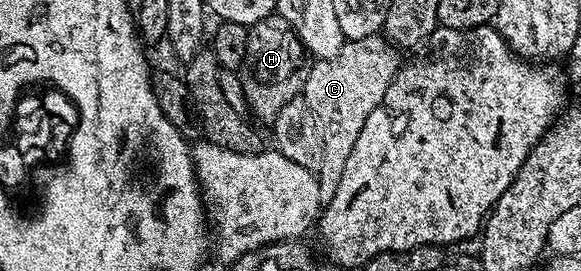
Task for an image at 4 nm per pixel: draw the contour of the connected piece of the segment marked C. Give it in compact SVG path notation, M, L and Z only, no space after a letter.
M380 34L368 35L346 41L334 59L318 59L306 70L303 97L323 129L323 165L319 179L324 186L326 183L326 188L336 187L339 177L343 177L347 157L351 157L351 148L355 137L359 137L359 129L363 129L363 121L367 121L371 109L383 101L383 93L387 93L397 75L397 53L398 48Z

